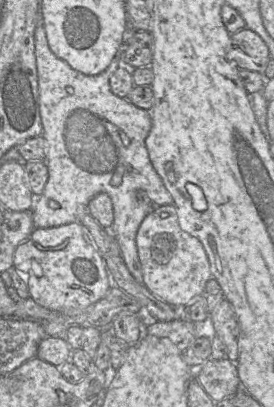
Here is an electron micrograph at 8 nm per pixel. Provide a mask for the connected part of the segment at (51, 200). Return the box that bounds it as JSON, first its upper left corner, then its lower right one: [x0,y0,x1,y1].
[31,18,173,284]

